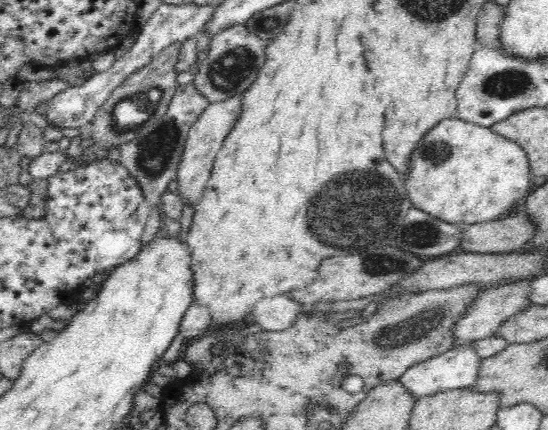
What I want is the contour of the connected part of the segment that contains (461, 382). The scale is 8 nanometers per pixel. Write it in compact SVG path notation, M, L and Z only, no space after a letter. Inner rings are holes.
M459 343L449 351L407 368L397 381L418 399L438 392L467 388L477 381L481 360L482 358L479 357L475 348L467 343Z

